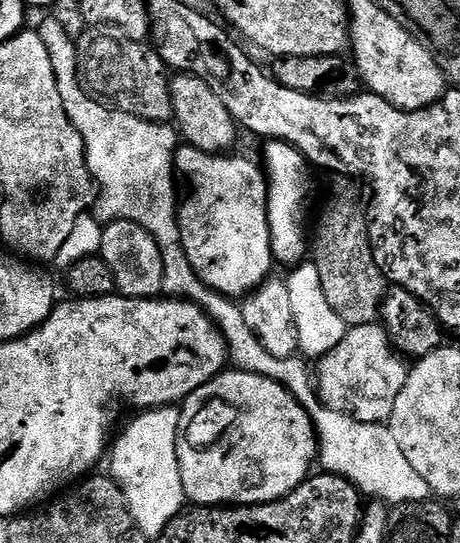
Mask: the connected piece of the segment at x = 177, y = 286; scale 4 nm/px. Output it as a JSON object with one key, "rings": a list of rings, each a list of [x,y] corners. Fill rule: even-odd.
{"rings":[[[57,19],[45,20],[38,25],[37,32],[51,57],[51,69],[55,69],[55,85],[59,85],[63,109],[71,125],[79,129],[79,137],[83,137],[85,160],[93,181],[98,186],[97,197],[91,208],[93,218],[102,225],[126,219],[151,233],[151,237],[159,245],[163,261],[164,294],[175,299],[184,299],[207,313],[209,320],[221,330],[221,336],[225,338],[228,362],[236,370],[255,373],[283,385],[283,389],[287,389],[287,393],[295,397],[299,405],[303,405],[313,422],[313,428],[317,430],[320,466],[322,463],[325,466],[322,468],[328,474],[351,481],[351,485],[355,485],[362,496],[386,505],[426,502],[431,495],[427,481],[423,481],[422,475],[413,468],[411,461],[403,457],[403,449],[399,449],[388,426],[364,423],[352,415],[335,413],[335,409],[327,406],[317,392],[315,375],[310,364],[301,357],[274,357],[267,353],[259,337],[255,337],[255,333],[247,329],[247,321],[243,321],[243,313],[238,304],[230,296],[212,291],[198,277],[195,269],[191,269],[191,261],[187,261],[177,220],[179,191],[177,195],[175,160],[179,132],[176,126],[152,123],[122,111],[114,111],[112,107],[94,99],[81,86],[81,80],[77,77],[77,45],[74,36],[69,35]]]}

